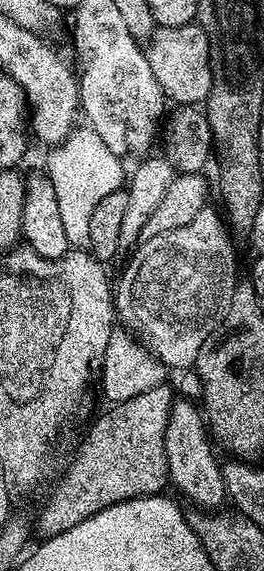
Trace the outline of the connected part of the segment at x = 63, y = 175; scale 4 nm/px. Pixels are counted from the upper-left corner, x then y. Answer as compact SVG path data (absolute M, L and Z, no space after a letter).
M75 128L62 142L49 151L44 173L50 178L56 192L56 201L60 208L61 223L64 224L65 235L69 245L74 248L89 247L88 223L96 204L108 196L108 192L123 189L123 159L119 155L108 152L108 144L96 136L89 128Z

